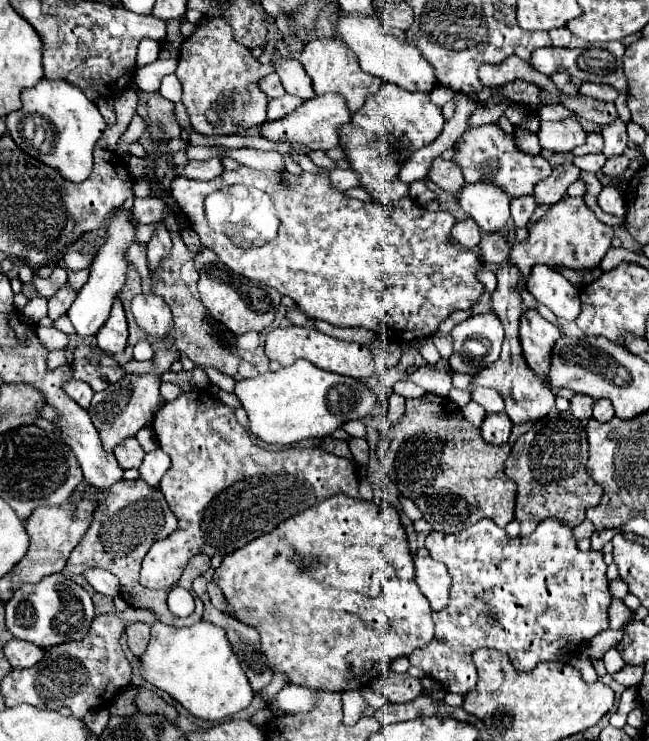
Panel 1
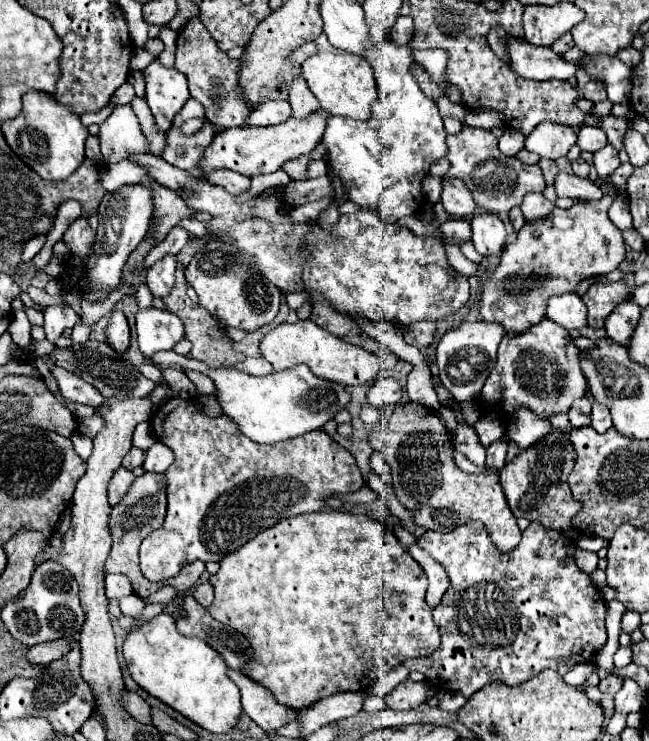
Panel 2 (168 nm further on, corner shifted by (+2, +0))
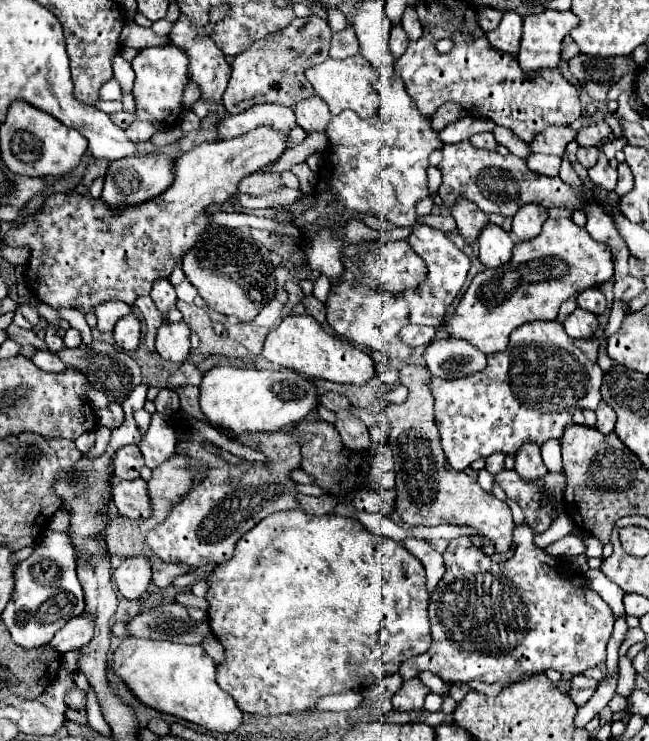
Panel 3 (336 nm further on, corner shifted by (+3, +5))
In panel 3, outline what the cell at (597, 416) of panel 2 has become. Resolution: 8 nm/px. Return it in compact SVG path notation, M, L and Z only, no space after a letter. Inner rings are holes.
M600 402L598 408L596 408L596 416L598 416L596 428L602 434L610 434L614 430L614 424L616 424L616 412L606 402Z

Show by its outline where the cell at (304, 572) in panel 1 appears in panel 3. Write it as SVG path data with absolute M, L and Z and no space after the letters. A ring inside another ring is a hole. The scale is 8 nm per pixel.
M286 510L286 512L278 512L278 514L274 514L274 516L268 516L266 520L262 520L262 524L254 526L246 536L242 536L242 540L236 544L234 556L232 556L226 564L218 566L210 576L206 576L206 582L208 582L206 600L208 600L208 604L210 604L210 608L208 608L208 622L210 622L210 628L212 628L214 636L216 636L216 638L220 640L220 644L224 646L224 654L226 654L224 664L218 664L218 666L216 666L216 682L218 682L218 686L220 686L222 690L226 690L226 692L236 700L238 708L240 708L242 712L248 712L248 714L260 714L260 716L294 714L294 712L302 712L302 710L312 708L312 706L314 706L320 698L324 698L324 696L330 696L330 694L344 694L344 692L348 692L348 690L364 690L364 688L376 684L378 680L382 680L384 676L398 672L398 666L400 666L404 660L426 652L426 650L430 648L430 644L432 644L430 622L428 622L428 590L426 590L426 576L424 576L422 564L418 562L418 558L410 556L410 552L406 552L406 548L404 548L402 544L398 544L398 542L394 542L394 540L390 540L390 538L380 538L380 536L370 534L370 532L368 532L362 524L358 524L358 520L354 520L354 518L344 518L344 516L338 516L338 514L314 516L314 514L304 514L302 510Z

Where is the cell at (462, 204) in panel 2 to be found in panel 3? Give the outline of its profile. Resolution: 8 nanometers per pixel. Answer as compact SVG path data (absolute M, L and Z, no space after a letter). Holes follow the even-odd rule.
M458 200L454 204L452 216L458 224L460 236L466 240L468 246L474 246L482 228L488 224L488 216L478 206L474 206L474 202L468 200Z

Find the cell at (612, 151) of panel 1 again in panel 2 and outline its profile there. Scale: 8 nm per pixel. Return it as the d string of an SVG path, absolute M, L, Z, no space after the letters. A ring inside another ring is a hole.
M607 143L603 149L595 151L593 153L593 159L595 159L595 171L599 173L601 179L609 177L617 167L619 167L619 157L617 157L617 149Z

